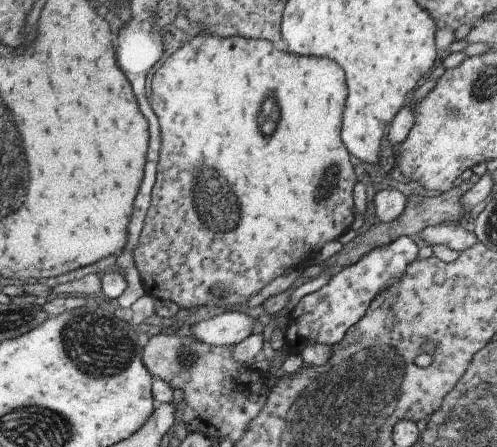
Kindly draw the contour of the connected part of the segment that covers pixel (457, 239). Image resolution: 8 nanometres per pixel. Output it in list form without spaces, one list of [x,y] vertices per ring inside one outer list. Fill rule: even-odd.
[[[441,224],[429,226],[421,230],[420,236],[428,245],[444,244],[452,250],[464,252],[478,244],[478,238],[472,231],[464,229],[463,225]]]

